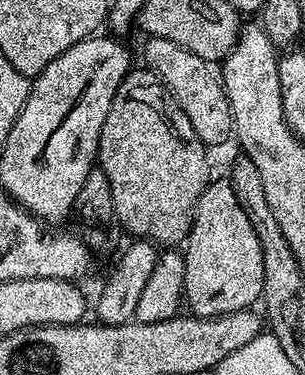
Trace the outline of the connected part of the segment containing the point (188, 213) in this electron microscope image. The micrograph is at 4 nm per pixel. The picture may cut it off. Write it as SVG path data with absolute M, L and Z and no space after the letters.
M146 68L132 69L125 75L113 96L113 104L109 104L109 116L105 116L105 124L101 128L97 166L109 180L115 217L126 233L128 230L135 234L131 236L136 239L153 242L163 248L175 248L186 243L195 219L195 209L209 181L207 154L208 147L204 146L197 132L193 132L189 116L181 112L177 100L157 75Z

